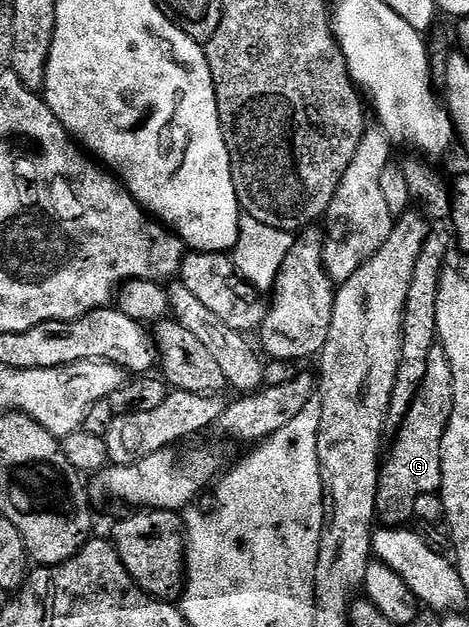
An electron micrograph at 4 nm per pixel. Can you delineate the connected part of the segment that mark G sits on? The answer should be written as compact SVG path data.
M436 345L427 358L427 372L423 382L419 384L419 391L415 395L415 400L411 403L411 408L407 413L407 418L403 420L402 427L394 436L395 444L391 447L391 456L386 456L379 472L379 492L375 502L376 512L391 515L394 511L410 508L415 500L423 495L434 495L441 485L441 441L447 428L447 417L451 414L451 366L449 365L443 348Z

